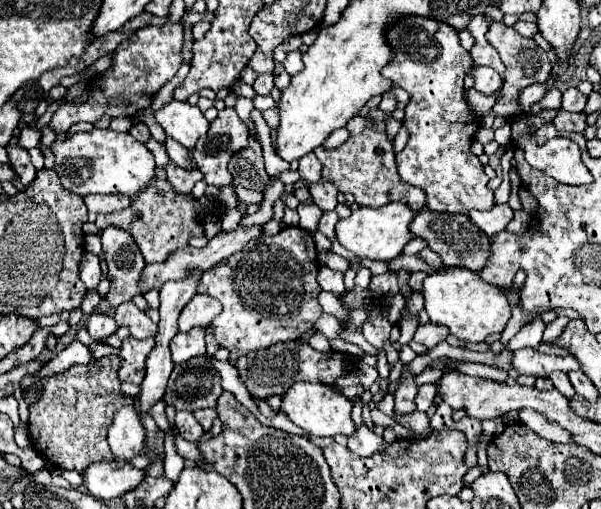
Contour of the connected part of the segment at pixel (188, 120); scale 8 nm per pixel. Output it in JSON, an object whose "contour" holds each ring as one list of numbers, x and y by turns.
{"contour":[[175,99,159,109,155,119,165,129,167,137,179,141,187,149,193,149,193,145,197,145,199,137,203,137,209,127,209,121,199,111,199,107]]}

